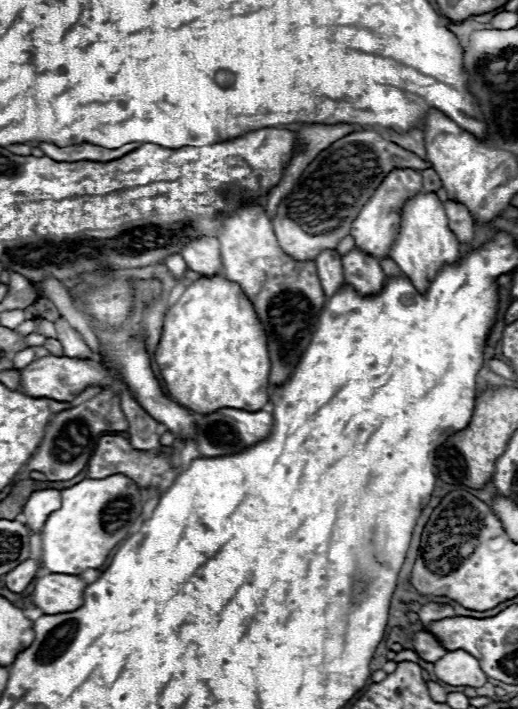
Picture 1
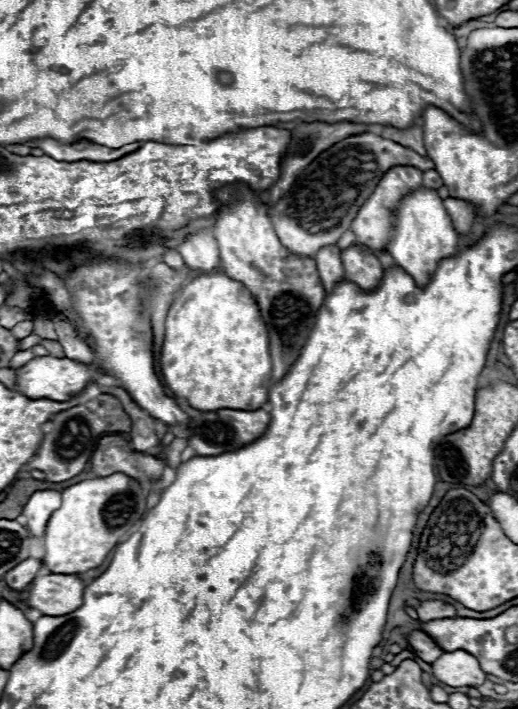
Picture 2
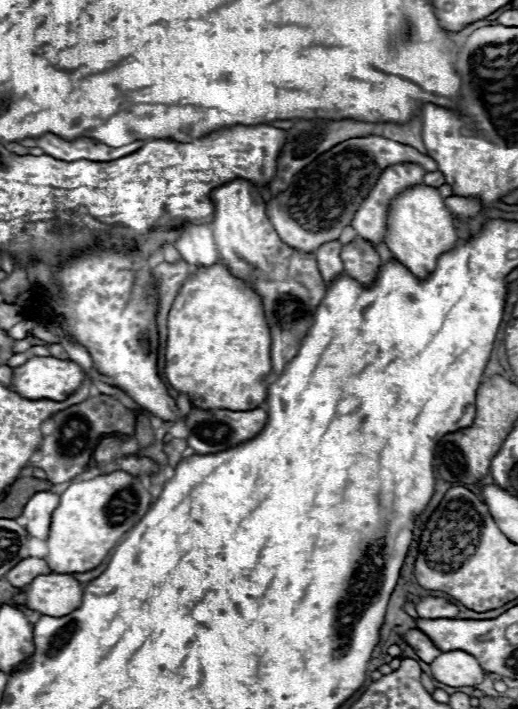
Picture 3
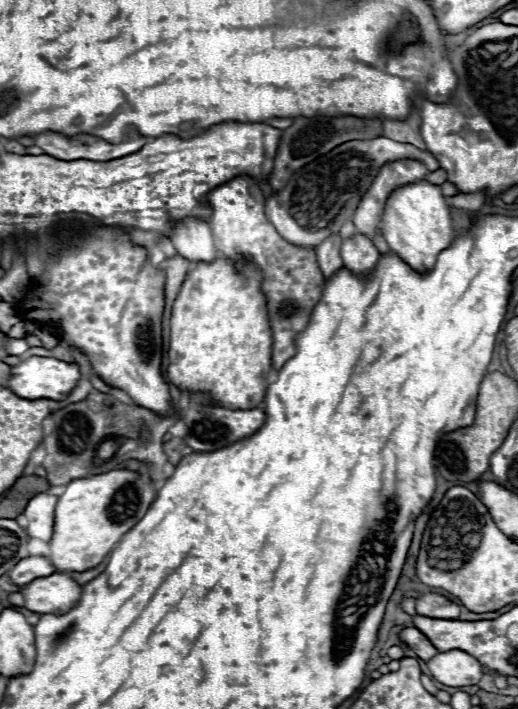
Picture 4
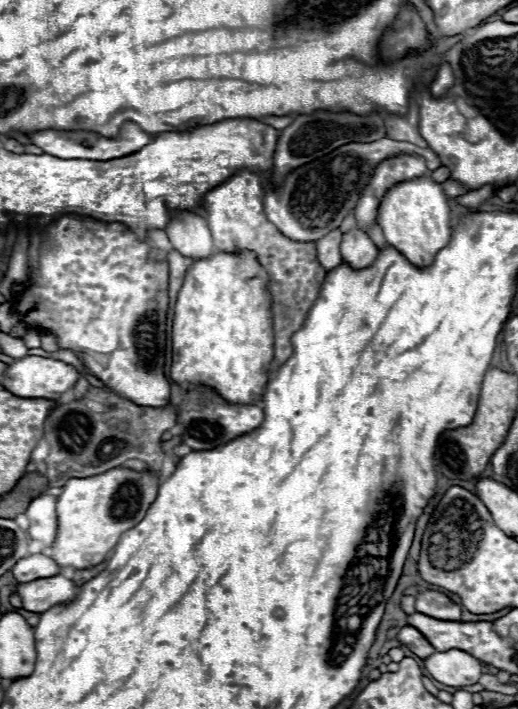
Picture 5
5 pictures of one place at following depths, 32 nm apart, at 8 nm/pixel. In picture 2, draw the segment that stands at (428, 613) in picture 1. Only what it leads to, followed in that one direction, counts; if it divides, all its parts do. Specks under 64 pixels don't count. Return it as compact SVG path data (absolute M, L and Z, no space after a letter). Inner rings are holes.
M426 600L420 604L418 608L418 616L422 622L430 622L430 620L442 620L442 618L454 618L456 616L456 608L440 602L440 600Z

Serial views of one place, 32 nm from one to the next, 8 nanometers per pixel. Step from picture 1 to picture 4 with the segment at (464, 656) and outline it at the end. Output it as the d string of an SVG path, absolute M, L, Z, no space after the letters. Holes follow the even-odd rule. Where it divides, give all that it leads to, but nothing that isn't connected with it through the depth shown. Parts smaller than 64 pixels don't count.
M448 650L436 654L430 662L426 662L434 680L446 686L474 686L482 680L484 670L480 662L462 650Z

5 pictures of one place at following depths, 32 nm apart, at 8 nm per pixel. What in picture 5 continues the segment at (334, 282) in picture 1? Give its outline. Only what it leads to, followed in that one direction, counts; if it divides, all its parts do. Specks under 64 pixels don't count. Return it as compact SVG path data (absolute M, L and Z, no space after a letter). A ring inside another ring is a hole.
M332 230L330 234L326 234L318 244L316 244L316 252L318 252L318 262L320 266L326 270L334 270L336 266L340 266L342 256L340 256L340 242L342 242L342 232L340 230Z

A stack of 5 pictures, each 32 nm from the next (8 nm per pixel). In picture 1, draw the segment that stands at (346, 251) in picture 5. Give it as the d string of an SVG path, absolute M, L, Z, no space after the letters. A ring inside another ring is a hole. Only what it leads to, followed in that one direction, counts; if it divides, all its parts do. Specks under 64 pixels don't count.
M352 250L346 256L342 256L342 266L344 266L344 278L356 290L356 294L364 298L376 296L384 288L386 276L376 258Z

